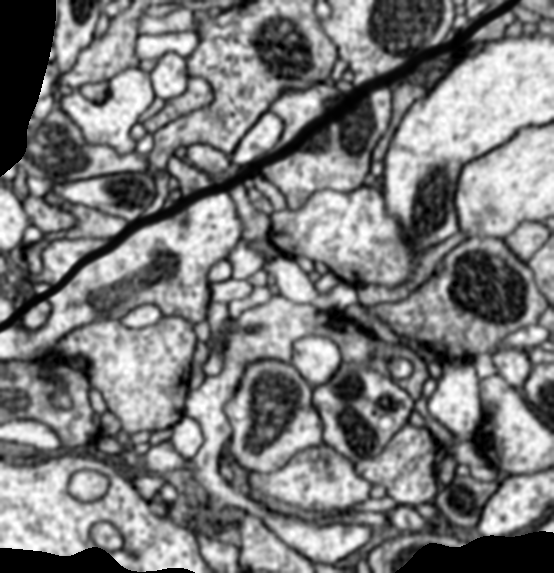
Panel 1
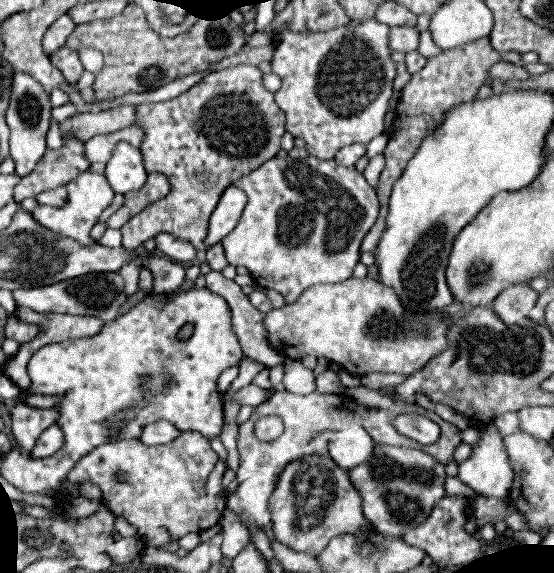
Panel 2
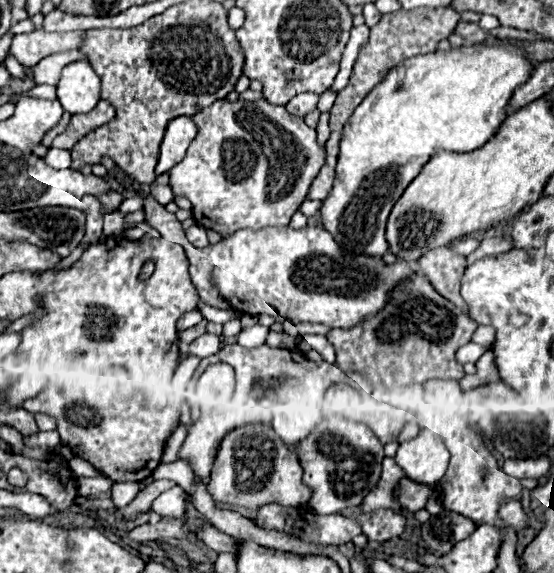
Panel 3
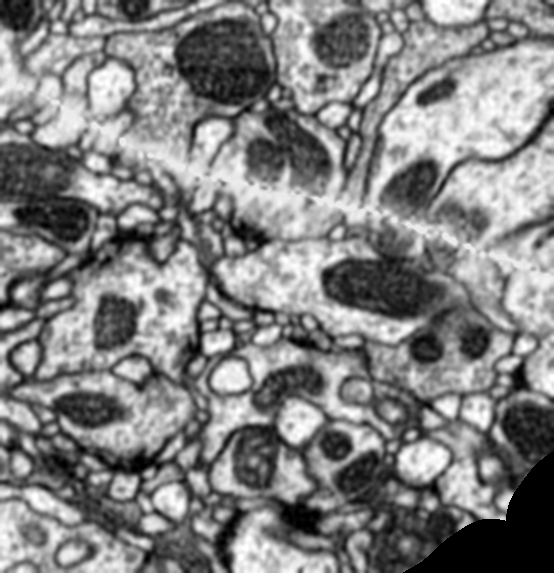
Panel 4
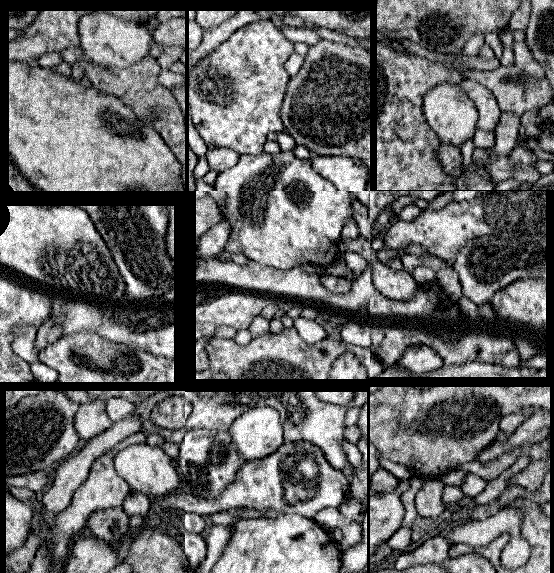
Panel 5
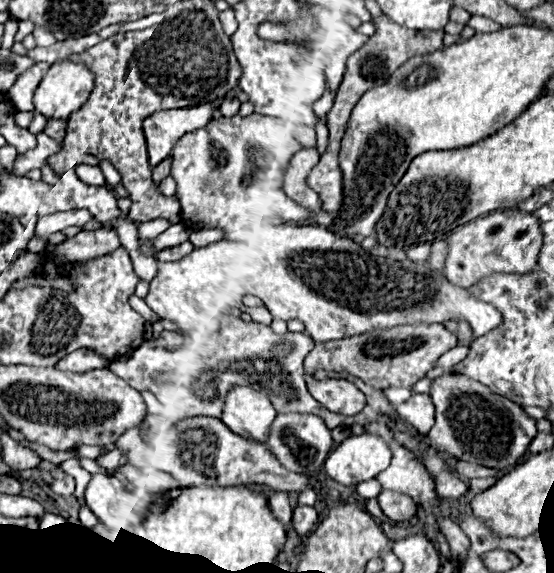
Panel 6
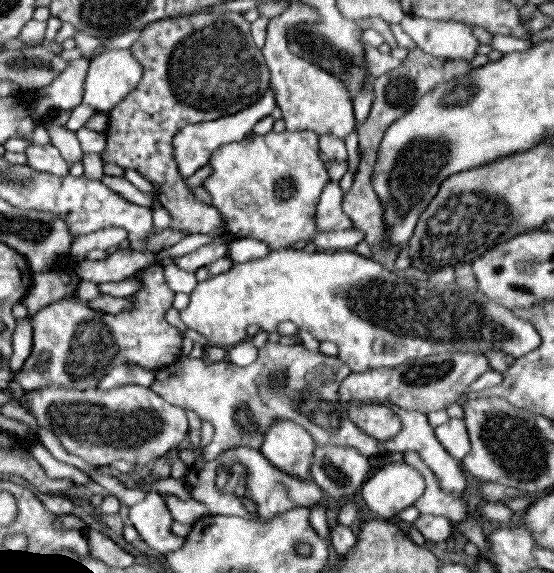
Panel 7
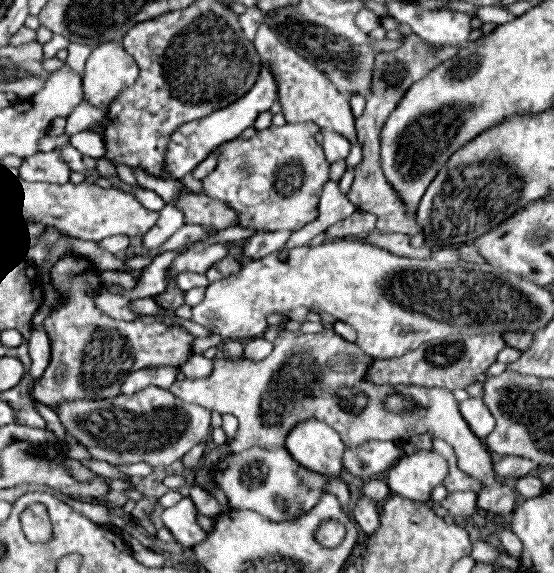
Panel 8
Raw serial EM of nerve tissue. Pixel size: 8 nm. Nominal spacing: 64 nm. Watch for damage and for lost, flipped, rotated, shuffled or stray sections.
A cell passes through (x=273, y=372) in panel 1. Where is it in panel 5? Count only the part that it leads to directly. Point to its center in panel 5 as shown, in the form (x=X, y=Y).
(x=297, y=479)

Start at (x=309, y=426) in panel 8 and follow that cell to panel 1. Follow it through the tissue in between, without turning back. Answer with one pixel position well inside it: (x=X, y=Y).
(x=316, y=357)

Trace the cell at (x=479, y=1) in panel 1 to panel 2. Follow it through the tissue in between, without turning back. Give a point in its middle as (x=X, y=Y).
(x=415, y=62)

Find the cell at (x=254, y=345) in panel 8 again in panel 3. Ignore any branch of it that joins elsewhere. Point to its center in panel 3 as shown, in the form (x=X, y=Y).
(x=252, y=337)

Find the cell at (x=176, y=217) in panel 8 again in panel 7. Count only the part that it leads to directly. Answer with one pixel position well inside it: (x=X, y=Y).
(x=163, y=220)

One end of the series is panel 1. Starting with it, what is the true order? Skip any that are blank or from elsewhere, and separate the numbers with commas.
1, 2, 3, 4, 5, 6, 7, 8

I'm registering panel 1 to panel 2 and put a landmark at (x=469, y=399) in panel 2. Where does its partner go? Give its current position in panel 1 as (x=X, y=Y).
(x=444, y=338)

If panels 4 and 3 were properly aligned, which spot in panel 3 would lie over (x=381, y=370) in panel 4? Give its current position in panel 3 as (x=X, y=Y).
(x=342, y=360)

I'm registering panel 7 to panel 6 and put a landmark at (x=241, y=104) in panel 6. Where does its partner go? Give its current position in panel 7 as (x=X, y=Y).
(x=275, y=117)

